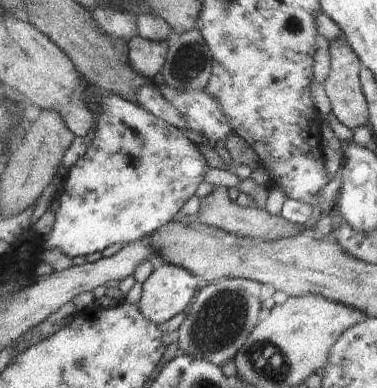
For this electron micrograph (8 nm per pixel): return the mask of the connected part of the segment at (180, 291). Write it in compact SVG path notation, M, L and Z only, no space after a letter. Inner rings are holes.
M161 262L142 284L142 295L138 306L147 319L151 319L157 325L164 324L174 316L178 316L180 312L185 312L194 302L199 290L206 285L205 280L192 271L172 263Z

